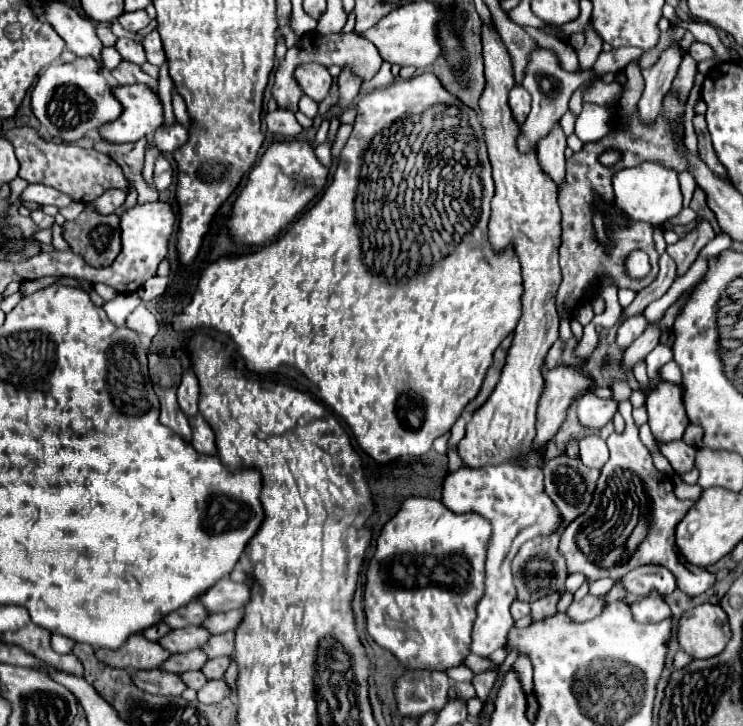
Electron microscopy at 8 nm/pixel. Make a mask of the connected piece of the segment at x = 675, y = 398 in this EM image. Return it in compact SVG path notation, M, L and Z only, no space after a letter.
M660 382L646 398L648 410L648 426L656 440L672 442L680 440L686 426L690 424L684 402L682 402L682 386L672 382Z

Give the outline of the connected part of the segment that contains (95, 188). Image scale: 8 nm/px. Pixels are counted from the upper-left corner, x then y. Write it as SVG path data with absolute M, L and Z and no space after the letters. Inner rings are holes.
M14 128L6 134L6 138L14 144L16 156L20 160L20 178L28 180L30 184L46 184L52 186L64 194L68 194L72 200L88 204L94 202L98 196L102 196L110 188L122 188L128 190L128 180L122 172L122 168L108 158L106 154L100 154L96 150L84 150L74 144L54 144L40 138L40 134L34 128Z

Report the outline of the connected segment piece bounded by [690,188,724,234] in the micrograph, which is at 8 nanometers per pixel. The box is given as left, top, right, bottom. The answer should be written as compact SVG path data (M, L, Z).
M696 188L696 190L694 190L694 196L692 196L692 202L690 202L690 208L692 208L700 218L708 220L708 222L712 224L712 228L714 228L714 232L716 232L716 234L724 234L724 232L722 232L722 228L718 226L718 222L716 222L714 214L712 214L712 212L710 212L710 208L706 206L706 196L702 194L702 190L700 190L700 188Z

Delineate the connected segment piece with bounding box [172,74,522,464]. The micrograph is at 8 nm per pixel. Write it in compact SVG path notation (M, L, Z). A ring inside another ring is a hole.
M420 74L406 82L396 82L362 96L352 126L354 130L342 150L334 180L312 210L298 222L290 224L280 238L266 242L254 252L226 256L206 266L190 304L172 318L172 328L176 332L210 328L228 334L236 344L246 370L253 374L263 375L274 370L280 372L284 368L296 370L302 380L310 380L316 387L308 388L310 394L346 420L358 446L378 464L386 464L400 456L424 456L438 436L450 432L466 404L480 392L486 370L492 364L494 350L516 328L520 318L522 278L514 252L504 250L502 254L496 254L488 242L486 226L490 216L490 198L494 196L494 180L484 144L484 128L474 110L448 94L434 74ZM434 190L438 198L442 198L442 204L434 202Z

